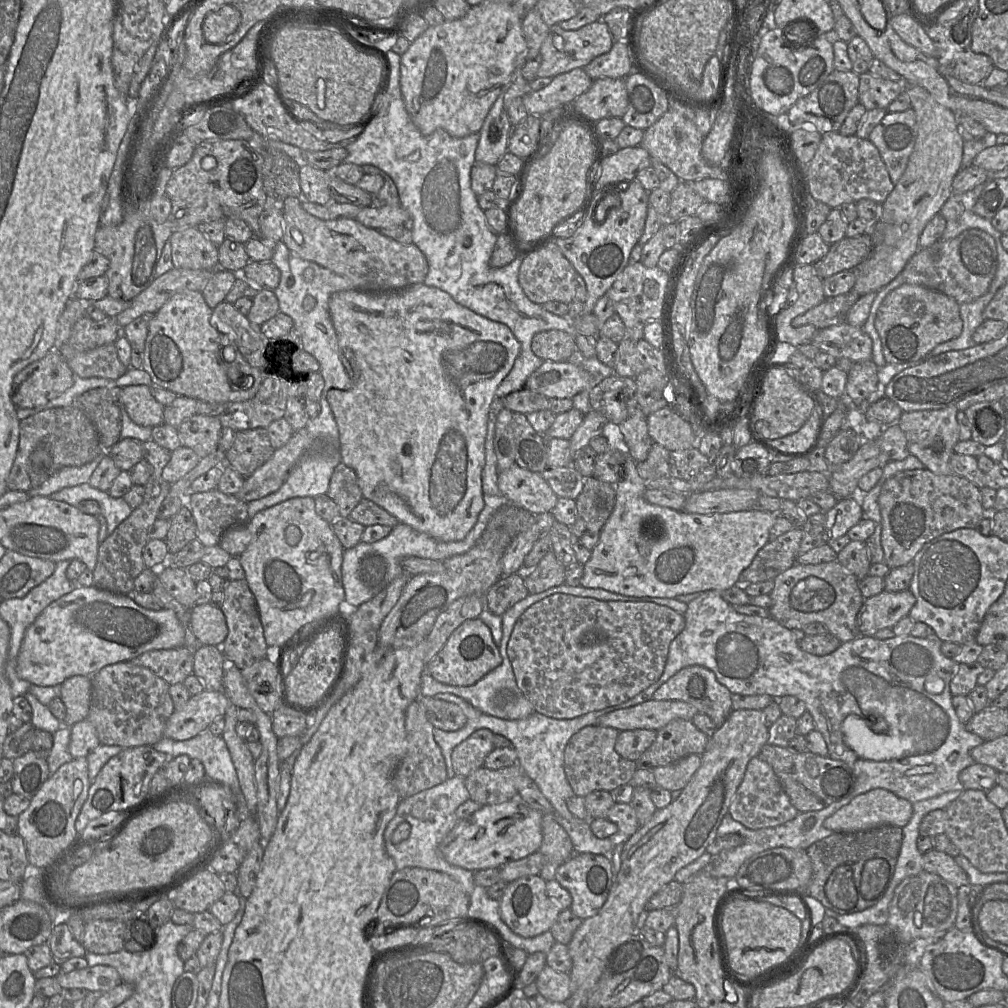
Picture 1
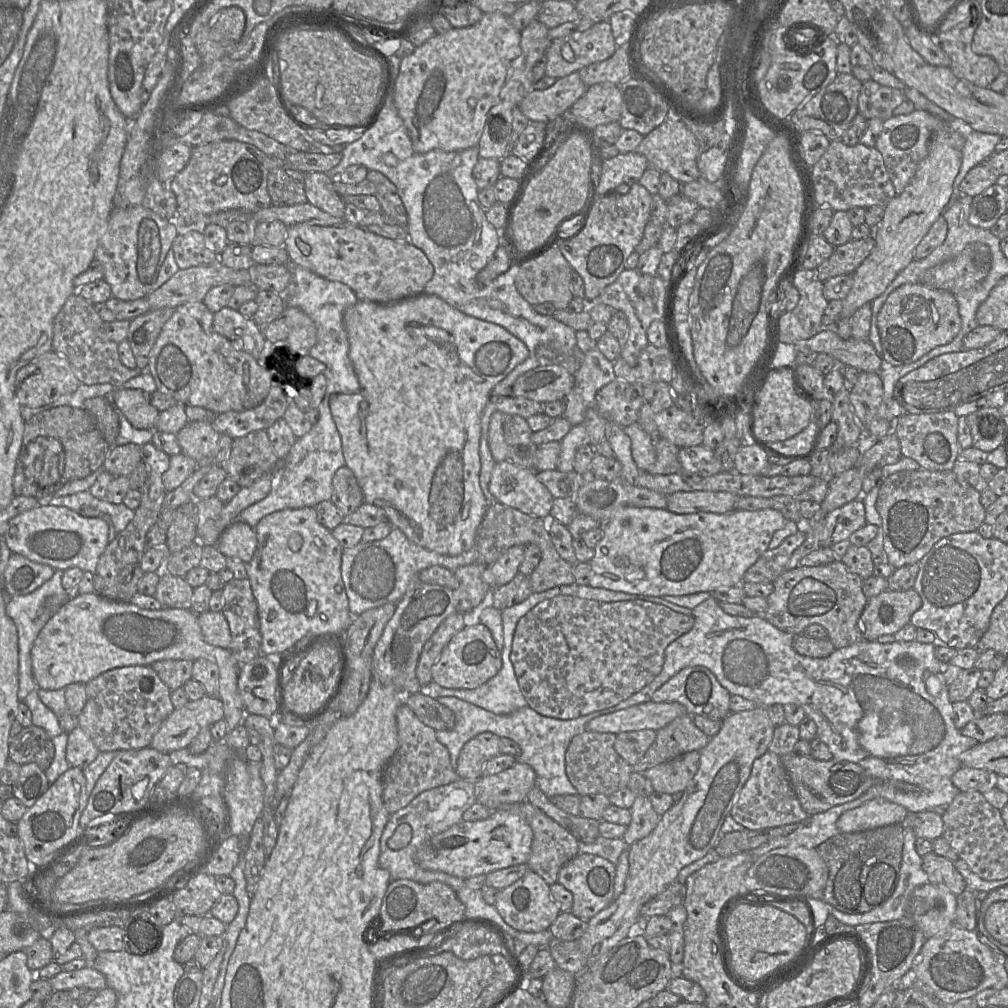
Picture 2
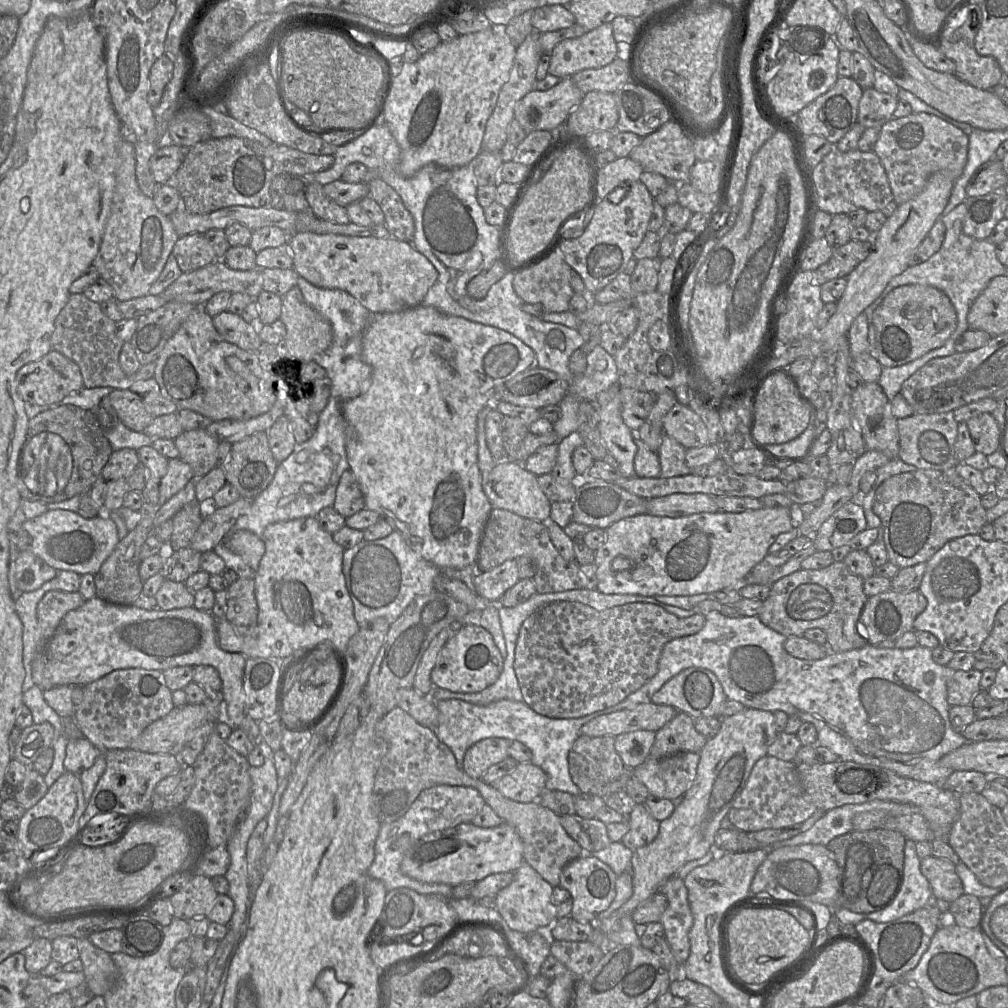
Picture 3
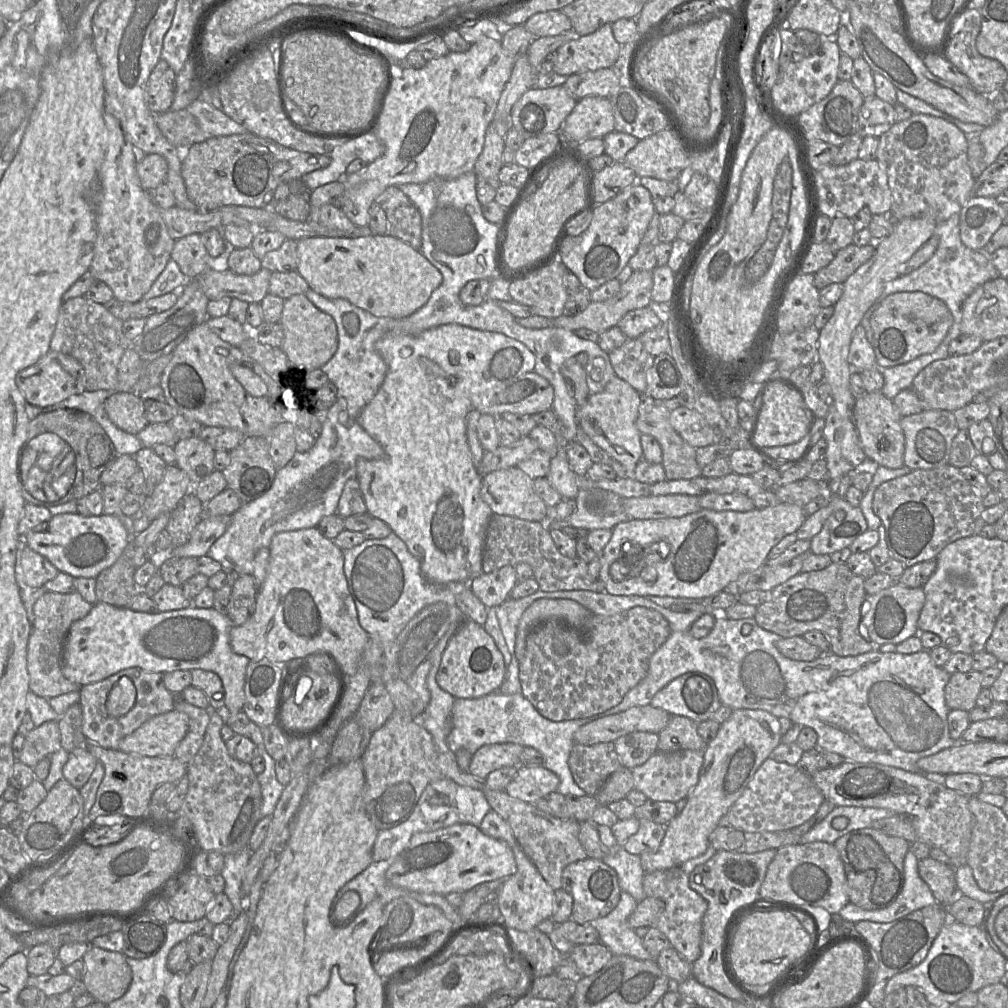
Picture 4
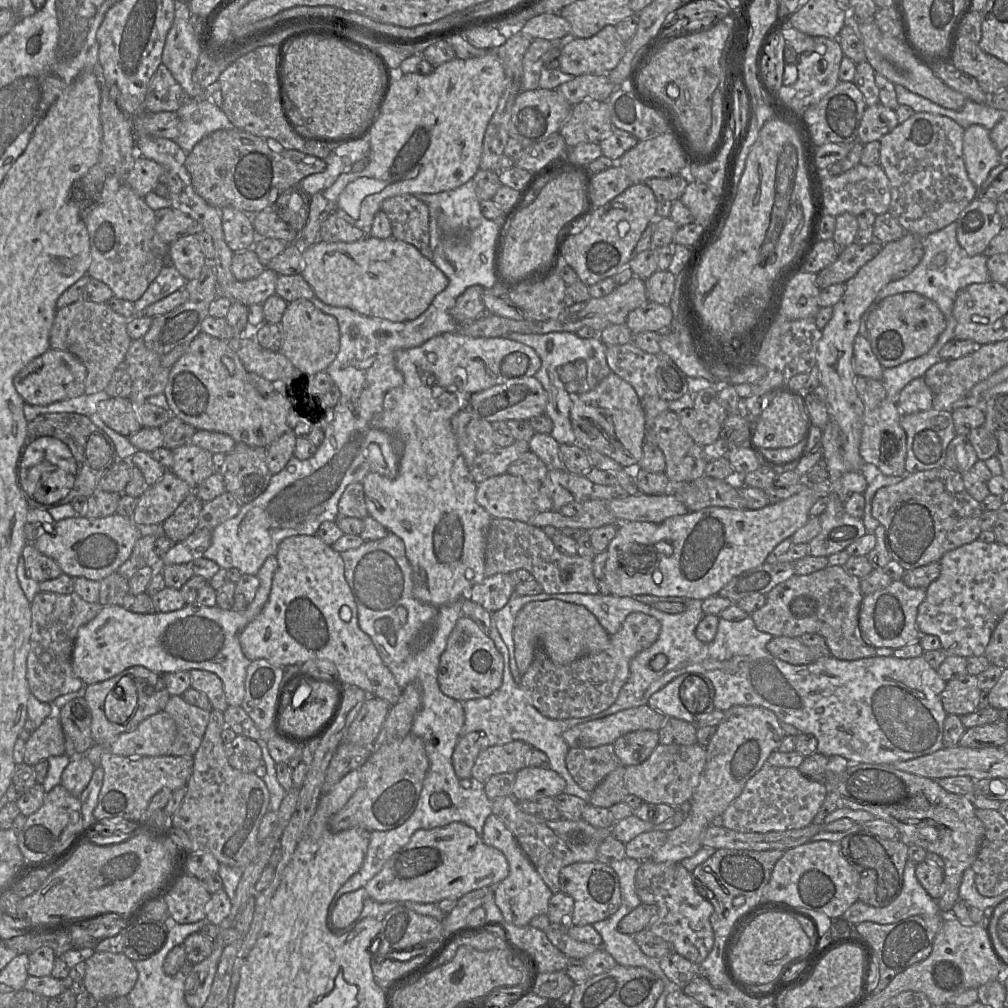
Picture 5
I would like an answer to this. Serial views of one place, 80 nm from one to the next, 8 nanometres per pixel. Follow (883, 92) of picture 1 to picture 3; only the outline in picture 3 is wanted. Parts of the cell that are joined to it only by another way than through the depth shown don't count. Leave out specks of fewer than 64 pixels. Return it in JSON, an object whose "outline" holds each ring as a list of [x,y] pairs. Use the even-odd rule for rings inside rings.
{"outline":[[[874,87],[863,90],[858,106],[857,122],[865,128],[881,128],[893,119],[898,97],[877,91]]]}

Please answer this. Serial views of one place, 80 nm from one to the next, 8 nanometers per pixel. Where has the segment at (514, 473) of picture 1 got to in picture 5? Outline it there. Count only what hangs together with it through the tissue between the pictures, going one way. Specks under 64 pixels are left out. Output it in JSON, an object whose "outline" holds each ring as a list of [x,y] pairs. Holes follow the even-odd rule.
{"outline":[[[507,472],[478,483],[476,501],[492,518],[527,523],[538,513],[527,483],[521,477]]]}

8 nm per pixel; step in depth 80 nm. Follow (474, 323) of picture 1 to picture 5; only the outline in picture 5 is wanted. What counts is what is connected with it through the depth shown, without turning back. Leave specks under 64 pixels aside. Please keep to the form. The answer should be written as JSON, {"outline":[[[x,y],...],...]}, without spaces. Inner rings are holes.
{"outline":[[[455,332],[442,333],[430,338],[421,346],[398,350],[395,353],[395,364],[397,369],[402,373],[404,381],[401,386],[389,390],[384,395],[381,410],[372,418],[372,426],[388,432],[395,439],[399,450],[398,474],[394,478],[387,478],[378,473],[369,473],[364,477],[361,484],[363,485],[368,515],[404,542],[405,555],[412,569],[412,593],[418,601],[436,608],[459,602],[464,597],[467,597],[472,586],[480,583],[486,577],[484,574],[486,537],[492,517],[476,501],[478,484],[474,481],[469,467],[466,465],[458,448],[456,436],[451,425],[452,418],[465,408],[472,394],[513,379],[535,376],[541,367],[541,363],[541,359],[536,351],[523,343],[506,337],[470,337]]]}

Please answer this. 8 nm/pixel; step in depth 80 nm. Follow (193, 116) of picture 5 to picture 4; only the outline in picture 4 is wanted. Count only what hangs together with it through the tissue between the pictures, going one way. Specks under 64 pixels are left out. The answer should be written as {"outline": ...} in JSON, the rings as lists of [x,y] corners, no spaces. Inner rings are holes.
{"outline":[[[202,97],[194,100],[186,109],[197,119],[198,123],[198,133],[194,137],[194,143],[200,143],[213,137],[249,132]]]}

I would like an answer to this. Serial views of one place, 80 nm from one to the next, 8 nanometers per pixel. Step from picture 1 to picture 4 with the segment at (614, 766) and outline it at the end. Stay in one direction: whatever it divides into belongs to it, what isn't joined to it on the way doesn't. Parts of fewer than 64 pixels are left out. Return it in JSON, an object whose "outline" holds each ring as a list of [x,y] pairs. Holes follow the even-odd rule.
{"outline":[[[614,742],[574,744],[568,759],[575,783],[587,795],[595,796],[608,777],[621,767]]]}

